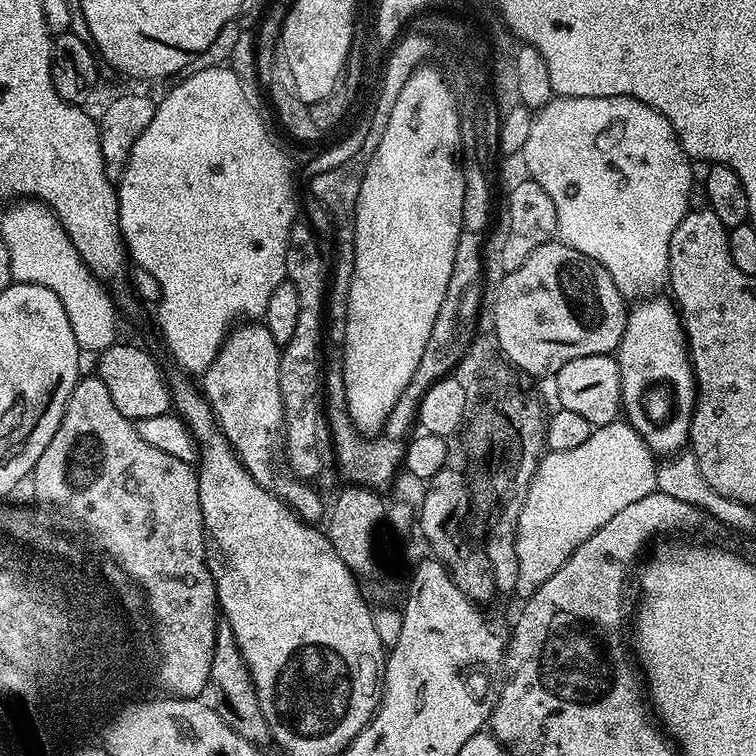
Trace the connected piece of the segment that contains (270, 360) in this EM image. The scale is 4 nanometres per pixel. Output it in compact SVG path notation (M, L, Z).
M244 322L225 340L214 362L202 373L202 391L220 432L230 442L241 466L266 490L280 497L302 520L316 522L326 512L311 483L297 480L282 463L284 403L280 389L281 345L270 338L263 322Z

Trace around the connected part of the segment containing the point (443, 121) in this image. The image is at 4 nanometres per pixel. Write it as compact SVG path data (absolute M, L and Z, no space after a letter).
M420 66L410 74L409 80L402 86L397 102L390 110L390 122L386 122L386 130L382 130L382 140L378 144L368 168L364 170L362 186L356 203L355 224L353 226L354 274L348 287L348 309L346 310L346 330L342 345L344 362L344 405L352 419L352 425L362 434L379 433L383 429L390 410L398 398L402 398L402 390L410 386L410 378L414 378L414 370L418 370L418 362L422 362L422 354L426 350L426 342L430 342L430 334L434 330L434 322L440 318L442 302L446 298L446 290L450 286L450 274L454 270L454 250L458 250L458 238L463 229L462 204L464 188L464 168L458 159L461 151L461 109L458 97L451 83L444 81L444 76L436 68Z

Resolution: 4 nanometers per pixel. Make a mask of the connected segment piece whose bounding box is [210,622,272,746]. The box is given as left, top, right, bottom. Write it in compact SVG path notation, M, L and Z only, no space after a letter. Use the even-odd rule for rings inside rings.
M226 622L221 623L216 630L210 684L213 689L216 687L215 707L221 718L230 726L230 730L242 734L242 738L246 738L246 742L261 746L267 745L272 739L270 726L266 722L266 714L262 714L262 706L258 702L258 694L250 670L246 666L246 662L236 645L234 634Z

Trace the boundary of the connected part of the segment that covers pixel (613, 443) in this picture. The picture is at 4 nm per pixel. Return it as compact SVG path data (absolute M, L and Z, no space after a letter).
M624 420L593 429L590 438L575 449L547 451L537 461L535 474L526 486L526 496L523 496L520 505L515 538L519 572L515 595L524 600L531 597L595 530L614 518L623 507L654 492L657 489L657 465L655 455L646 446L645 440Z

